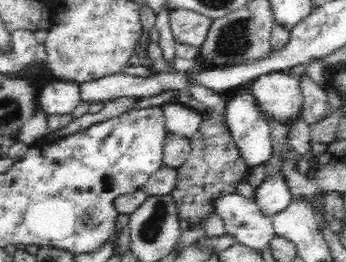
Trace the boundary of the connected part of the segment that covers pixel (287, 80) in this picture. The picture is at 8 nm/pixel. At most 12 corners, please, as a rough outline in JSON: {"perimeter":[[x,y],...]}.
{"perimeter":[[292,74],[258,76],[246,88],[262,112],[288,124],[302,110]]}

